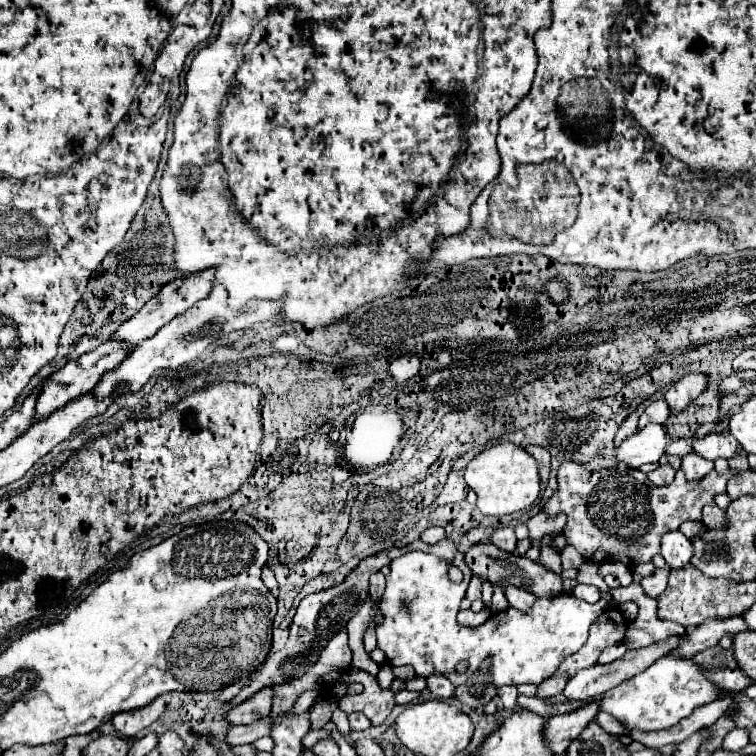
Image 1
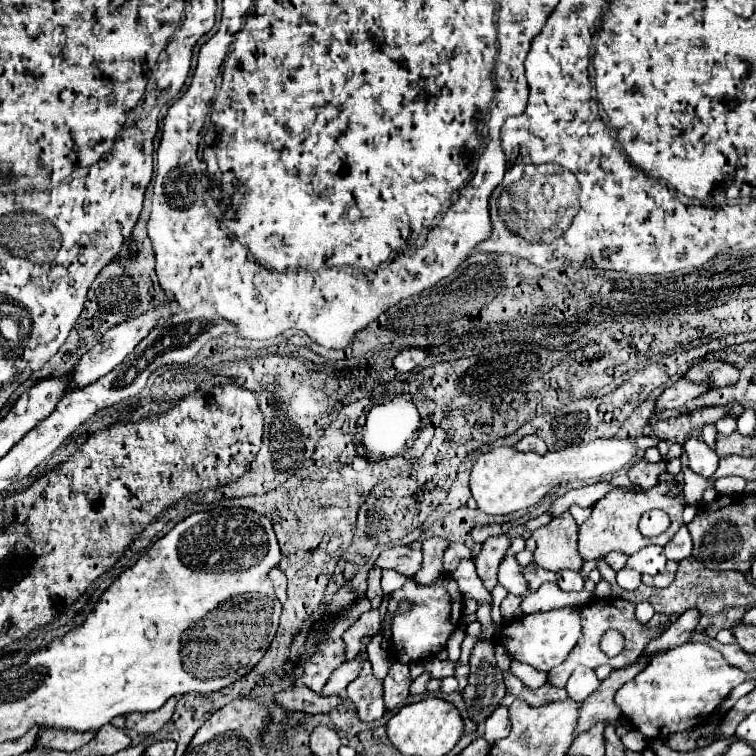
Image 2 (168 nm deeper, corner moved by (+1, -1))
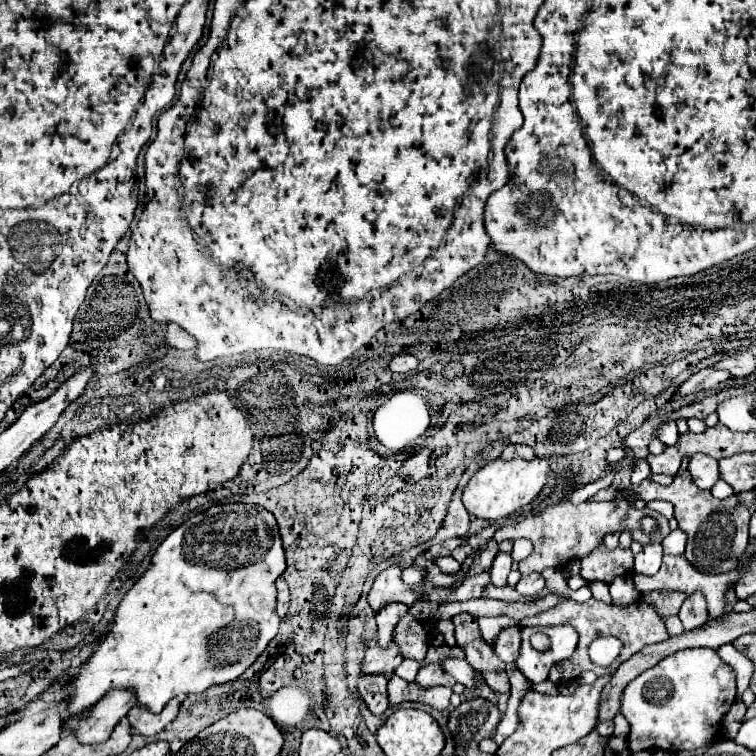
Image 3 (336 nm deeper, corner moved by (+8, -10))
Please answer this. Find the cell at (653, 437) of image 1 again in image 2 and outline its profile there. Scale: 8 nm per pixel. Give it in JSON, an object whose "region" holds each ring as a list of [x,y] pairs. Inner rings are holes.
{"region":[[[596,439],[588,445],[572,445],[564,451],[548,451],[546,455],[522,453],[512,447],[496,447],[482,453],[470,473],[470,491],[478,509],[488,515],[508,515],[512,511],[536,505],[552,487],[572,479],[602,479],[636,459],[634,439]]]}

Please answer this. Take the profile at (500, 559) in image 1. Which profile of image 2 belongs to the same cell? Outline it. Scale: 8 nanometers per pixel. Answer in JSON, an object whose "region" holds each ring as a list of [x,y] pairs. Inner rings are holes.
{"region":[[[536,563],[526,565],[526,567],[522,569],[522,575],[524,575],[524,579],[528,581],[530,591],[536,591],[536,589],[538,589],[542,583],[546,583],[546,581],[556,581],[556,579],[558,579],[556,573],[544,571],[542,567],[536,567]]]}

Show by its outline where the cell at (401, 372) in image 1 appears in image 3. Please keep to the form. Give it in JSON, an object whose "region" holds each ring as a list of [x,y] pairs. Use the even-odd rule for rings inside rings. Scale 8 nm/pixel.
{"region":[[[399,354],[399,356],[395,356],[391,362],[389,362],[389,368],[393,370],[393,372],[401,372],[401,374],[407,374],[407,372],[411,372],[411,370],[415,370],[417,368],[417,358],[415,356],[409,356],[409,354]]]}

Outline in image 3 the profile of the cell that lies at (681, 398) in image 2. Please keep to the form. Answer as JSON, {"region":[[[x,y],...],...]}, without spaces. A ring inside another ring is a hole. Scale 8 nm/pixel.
{"region":[[[703,368],[697,374],[693,374],[689,380],[685,380],[675,396],[689,396],[689,394],[697,394],[703,390],[711,390],[717,388],[721,382],[729,380],[731,372],[727,370],[717,370],[717,368]]]}

